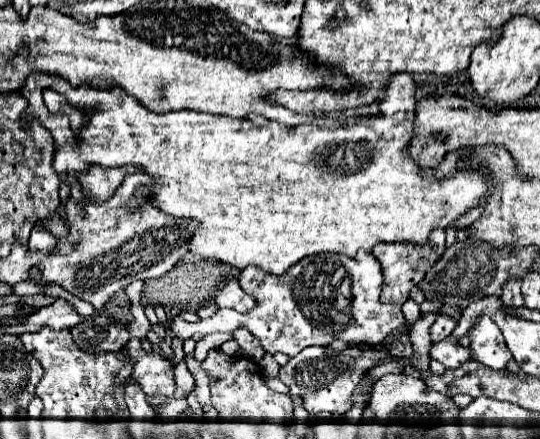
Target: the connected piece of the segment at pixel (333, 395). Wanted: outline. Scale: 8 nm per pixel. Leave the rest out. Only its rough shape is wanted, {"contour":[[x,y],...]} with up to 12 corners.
{"contour":[[388,347],[302,349],[280,381],[320,411],[344,415],[360,377]]}

